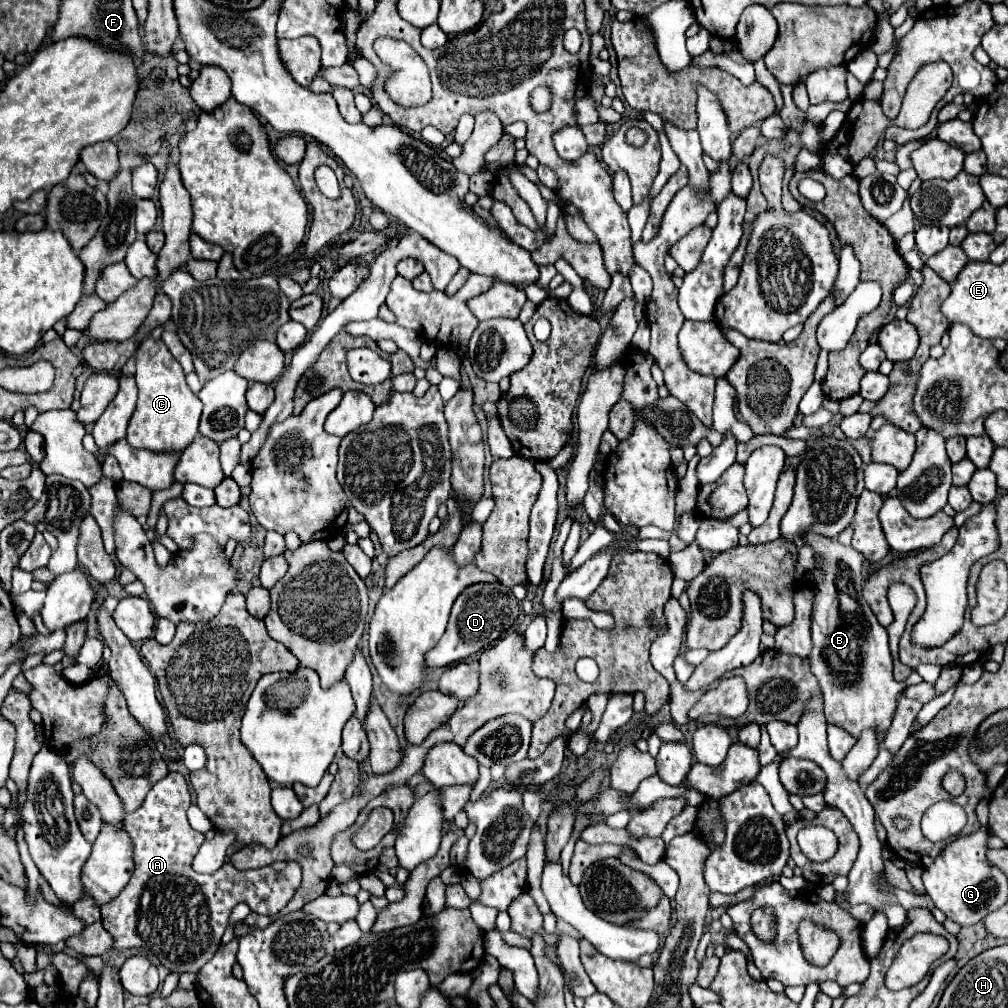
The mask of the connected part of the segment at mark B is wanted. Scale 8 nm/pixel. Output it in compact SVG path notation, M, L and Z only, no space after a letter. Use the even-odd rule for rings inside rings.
M822 535L802 537L814 547L816 555L822 555L822 571L826 573L824 583L818 583L816 587L812 611L812 653L808 655L812 673L824 693L826 719L828 723L848 731L852 737L860 737L864 729L874 729L878 743L884 743L902 689L910 684L919 684L923 679L916 671L903 682L894 681L892 677L888 633L862 597L860 571L864 557L856 549L840 545L836 539L824 539ZM840 593L848 593L858 603L858 611L840 613Z

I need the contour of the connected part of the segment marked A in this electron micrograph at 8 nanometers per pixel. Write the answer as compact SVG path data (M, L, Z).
M170 772L168 777L164 777L152 787L140 809L124 815L126 831L130 833L134 843L136 869L128 885L118 893L118 897L100 907L102 925L114 939L112 943L114 951L124 951L132 947L148 949L152 955L158 957L158 961L166 969L178 975L198 973L202 969L202 965L214 955L216 947L220 945L222 933L228 925L228 915L234 909L234 905L242 901L240 897L250 897L248 891L250 873L238 871L230 863L222 865L220 871L216 871L214 875L200 875L192 869L192 859L198 847L204 843L204 835L190 827L186 819L188 805L190 805L190 793L184 777L178 772Z

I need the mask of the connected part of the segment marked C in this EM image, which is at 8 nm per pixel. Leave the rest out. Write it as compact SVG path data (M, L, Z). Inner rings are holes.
M144 339L140 343L136 351L136 385L138 405L128 423L126 441L136 449L148 449L154 453L182 453L198 435L202 403L186 385L180 363L176 363L162 341Z

